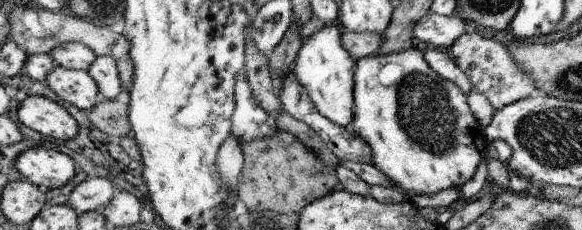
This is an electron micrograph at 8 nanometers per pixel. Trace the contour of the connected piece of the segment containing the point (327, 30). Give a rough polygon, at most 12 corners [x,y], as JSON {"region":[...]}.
{"region":[[339,23],[302,40],[293,74],[325,118],[350,129],[356,66]]}

